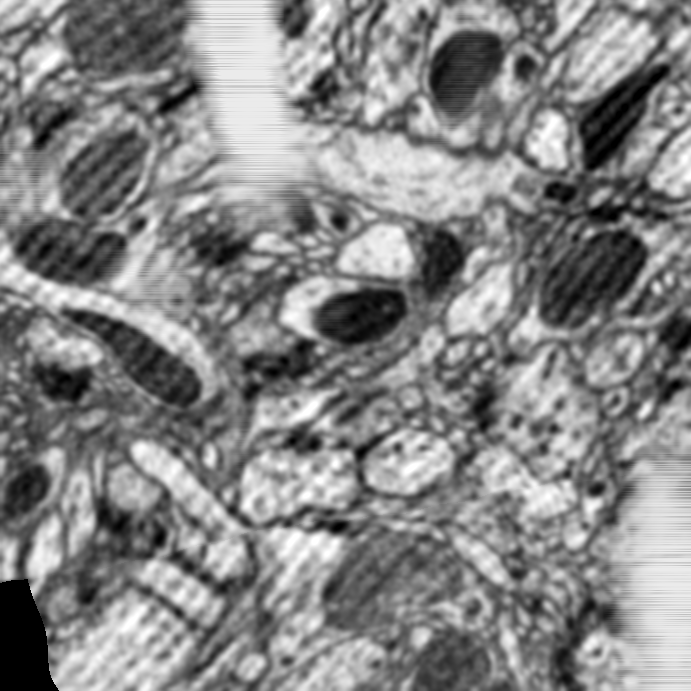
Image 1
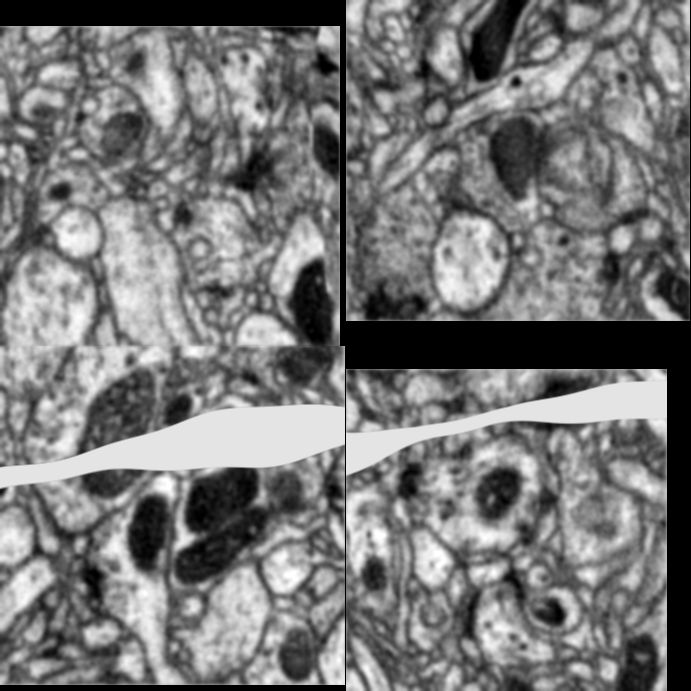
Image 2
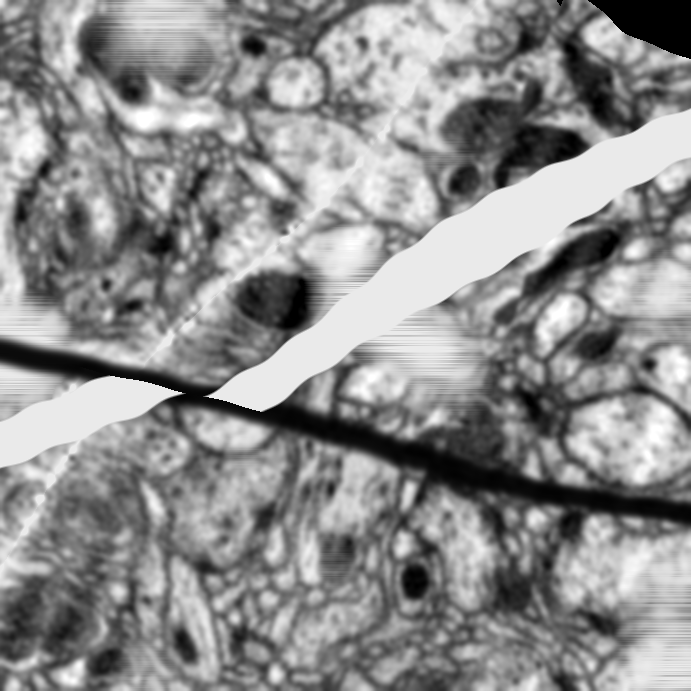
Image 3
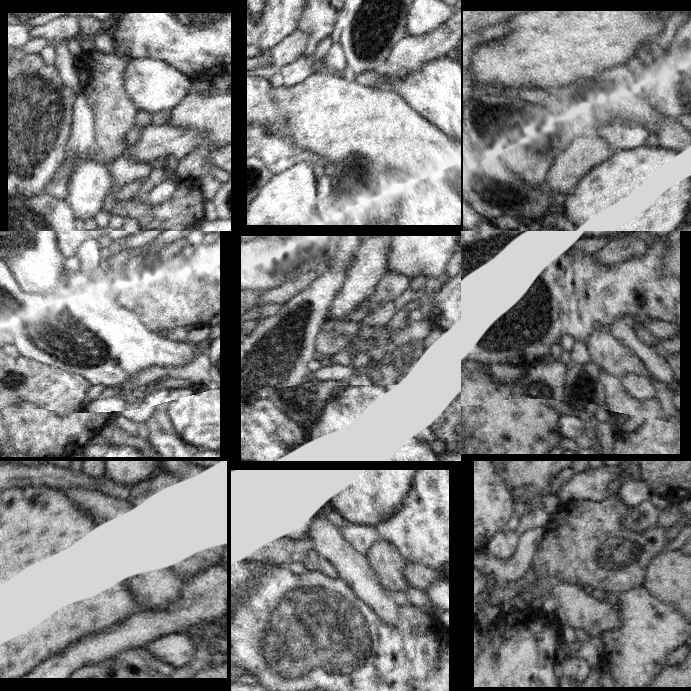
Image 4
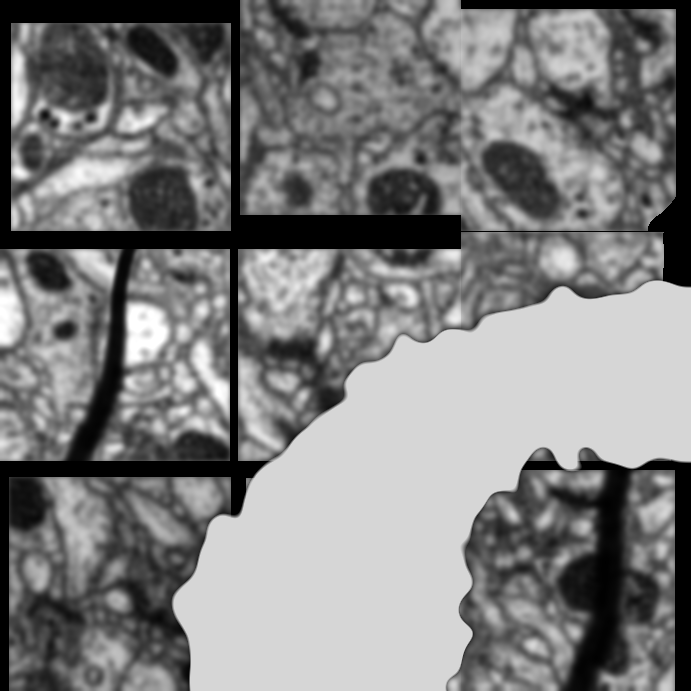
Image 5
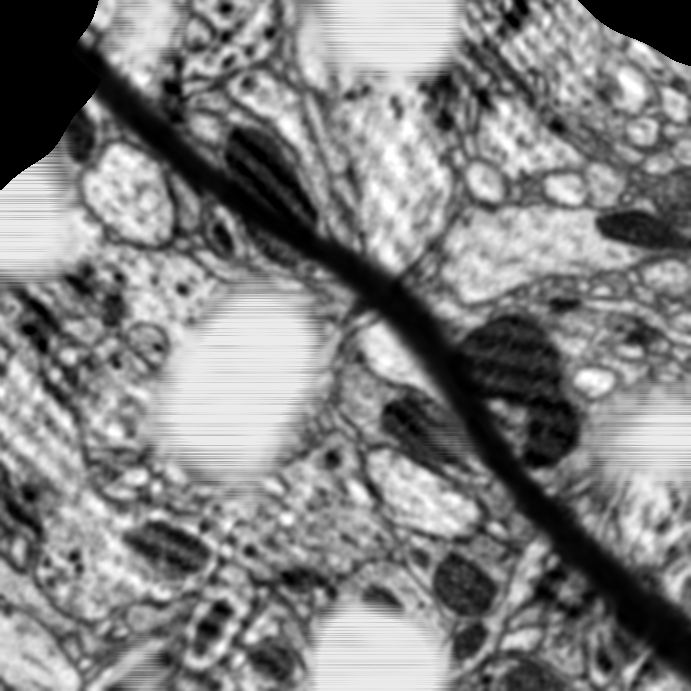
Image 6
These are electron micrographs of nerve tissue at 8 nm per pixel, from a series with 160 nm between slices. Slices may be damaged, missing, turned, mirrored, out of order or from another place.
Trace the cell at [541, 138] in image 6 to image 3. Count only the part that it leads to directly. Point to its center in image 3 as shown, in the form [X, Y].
[384, 54]

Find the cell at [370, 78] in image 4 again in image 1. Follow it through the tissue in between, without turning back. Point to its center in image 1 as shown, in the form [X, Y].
[546, 144]

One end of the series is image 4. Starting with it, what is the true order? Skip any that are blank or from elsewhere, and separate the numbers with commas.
4, 1, 3, 2, 5, 6

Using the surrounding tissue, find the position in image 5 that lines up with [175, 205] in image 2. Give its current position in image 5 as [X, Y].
[663, 653]

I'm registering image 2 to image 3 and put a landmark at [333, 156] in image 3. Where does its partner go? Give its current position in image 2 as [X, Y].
[142, 319]

